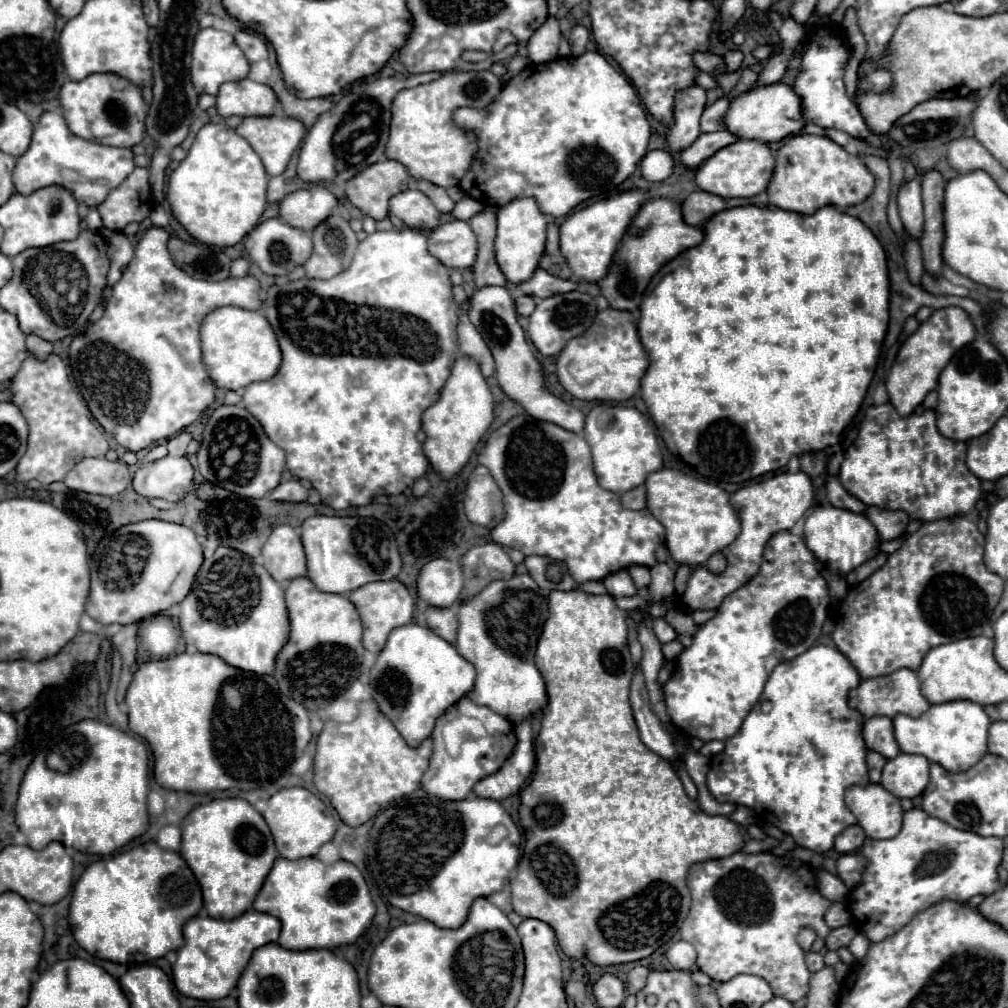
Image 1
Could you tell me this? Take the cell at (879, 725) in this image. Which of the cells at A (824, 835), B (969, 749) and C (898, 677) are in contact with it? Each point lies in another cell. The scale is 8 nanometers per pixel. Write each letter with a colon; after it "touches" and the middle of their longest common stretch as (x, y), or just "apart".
A: touches (863, 736)
B: touches (894, 736)
C: touches (879, 715)

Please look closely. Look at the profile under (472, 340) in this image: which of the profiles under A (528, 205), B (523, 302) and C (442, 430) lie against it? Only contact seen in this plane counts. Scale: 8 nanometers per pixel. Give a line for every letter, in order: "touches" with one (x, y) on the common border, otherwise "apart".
A: apart
B: apart
C: touches (475, 363)

